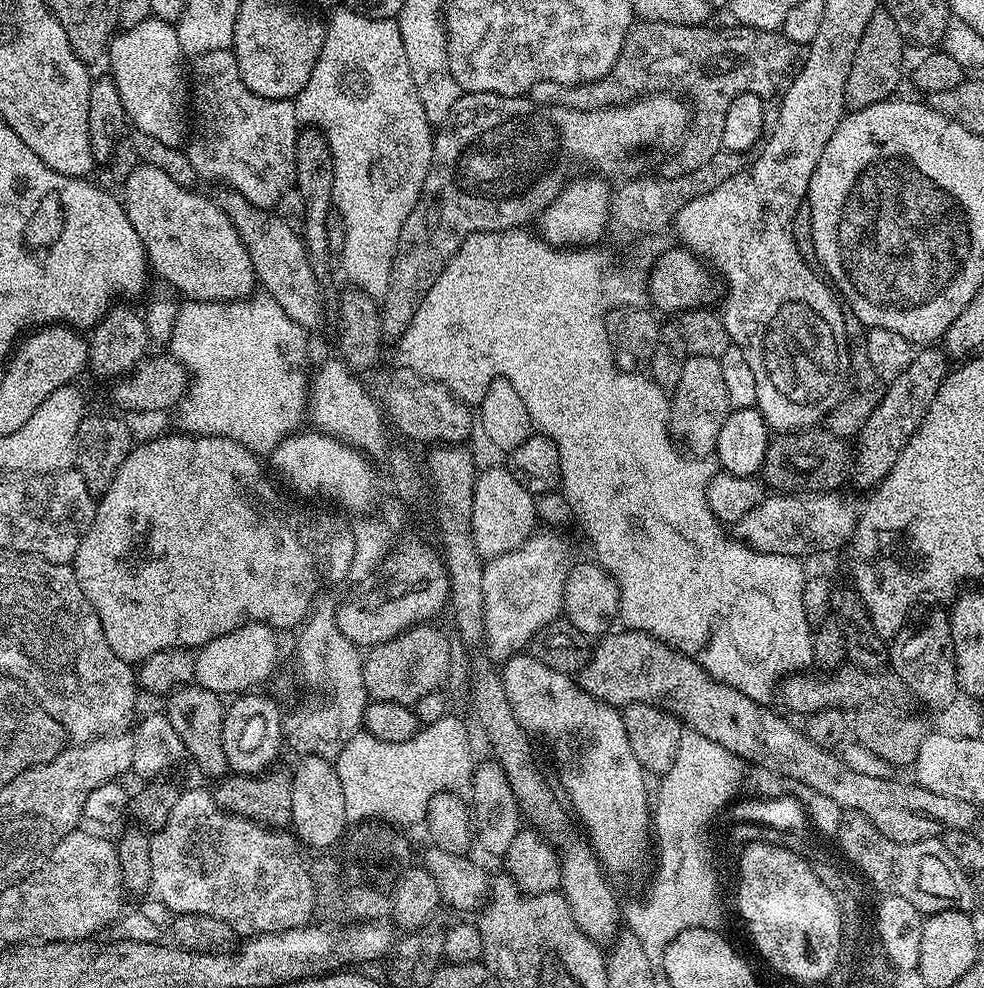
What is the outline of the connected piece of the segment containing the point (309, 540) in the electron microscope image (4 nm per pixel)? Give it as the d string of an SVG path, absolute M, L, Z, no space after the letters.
M179 435L156 436L145 444L137 443L133 447L126 462L122 462L118 469L118 474L114 474L114 482L110 482L110 486L99 497L94 522L90 530L86 530L76 551L74 567L78 582L82 586L82 594L86 594L86 598L94 606L102 622L106 642L110 642L110 650L114 650L114 654L129 662L139 662L150 654L158 654L171 648L199 650L214 638L230 634L244 624L267 624L273 630L292 627L295 629L309 615L314 601L321 595L320 587L323 584L336 584L340 579L343 581L350 570L350 562L354 562L356 533L353 525L348 525L342 517L335 516L332 512L311 508L308 505L311 503L287 491L279 492L268 481L268 476L260 465L261 457L257 453L225 436Z

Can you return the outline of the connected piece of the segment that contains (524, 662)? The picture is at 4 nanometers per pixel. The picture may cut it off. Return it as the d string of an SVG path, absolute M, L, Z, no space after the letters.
M529 654L513 655L503 665L502 679L506 698L510 698L510 706L514 709L514 718L518 718L525 732L533 737L544 736L545 742L552 747L556 772L564 787L563 795L566 800L568 795L567 803L575 819L584 823L586 839L600 863L609 873L617 872L620 876L634 871L647 856L649 859L654 844L654 812L650 807L650 788L648 792L648 784L644 781L646 773L638 758L634 758L634 750L630 750L630 738L626 738L621 709L604 704L585 692L571 675L551 669Z

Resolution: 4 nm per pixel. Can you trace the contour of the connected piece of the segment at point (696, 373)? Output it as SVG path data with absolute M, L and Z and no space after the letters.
M689 356L686 366L682 366L682 378L678 386L671 389L670 396L672 404L667 405L668 434L673 445L692 458L711 457L716 451L718 430L722 430L722 422L726 422L730 411L720 361Z

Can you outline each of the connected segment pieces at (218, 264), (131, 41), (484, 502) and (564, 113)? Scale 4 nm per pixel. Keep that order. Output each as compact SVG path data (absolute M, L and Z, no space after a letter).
M147 162L137 164L123 181L122 188L125 212L138 231L144 251L149 256L149 265L155 273L157 271L191 299L227 302L245 299L253 293L256 279L250 256L245 252L234 224L211 197L206 198L198 194L199 191L184 188L160 167Z
M155 18L125 27L113 36L106 60L112 63L110 75L118 86L118 92L122 94L122 106L131 127L142 134L151 134L153 138L158 138L158 142L166 142L166 146L181 147L189 137L190 84L186 79L186 64L183 64L185 61L178 46L175 27L167 20Z
M507 467L488 468L485 472L483 469L477 475L474 486L472 515L474 542L481 556L501 556L523 546L538 524L535 504L533 493L528 492L526 486L522 486L522 482L518 482L518 478L514 478L514 474Z
M464 92L448 117L435 129L432 165L428 167L426 182L420 191L420 201L414 210L410 210L398 234L389 290L382 297L380 308L383 335L393 338L404 335L416 309L420 307L424 293L430 286L434 286L434 282L438 282L442 270L446 270L470 234L505 232L511 228L524 228L531 220L533 223L546 210L546 206L558 198L565 184L569 183L576 164L589 164L593 173L609 181L617 179L623 182L643 177L652 159L659 152L671 153L685 139L689 128L689 105L676 94L653 94L627 104L617 104L614 108L583 112L577 108L542 106L524 96Z

